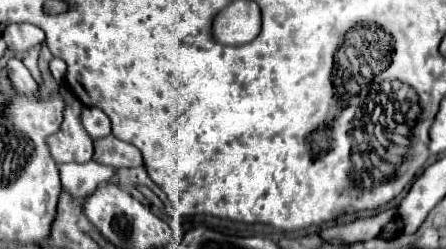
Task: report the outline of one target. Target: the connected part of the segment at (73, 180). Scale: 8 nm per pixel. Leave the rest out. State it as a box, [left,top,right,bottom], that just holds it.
[62,160,116,198]

